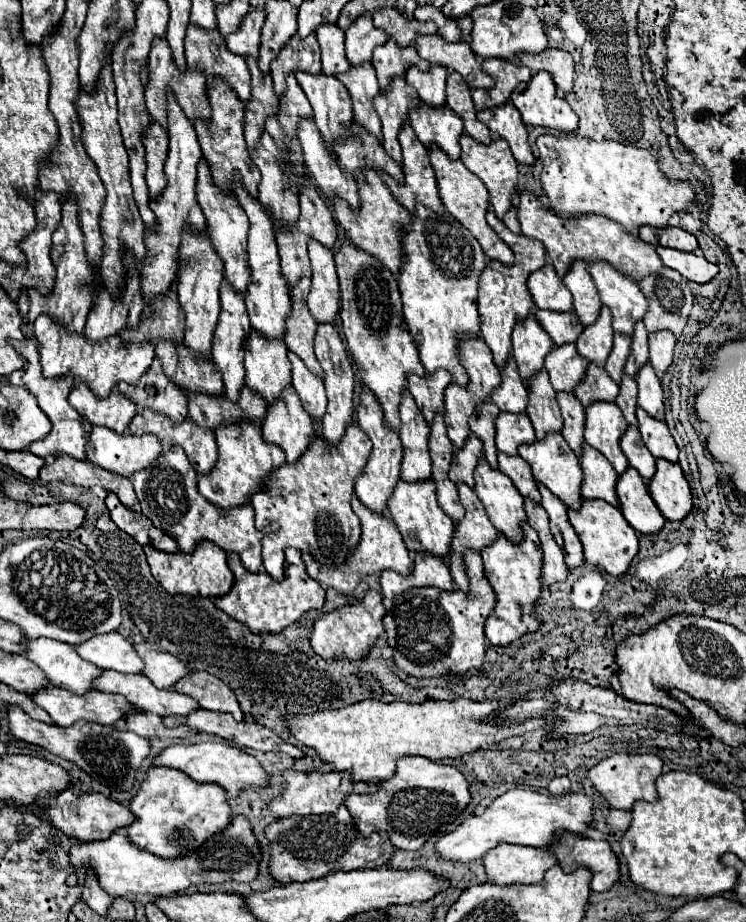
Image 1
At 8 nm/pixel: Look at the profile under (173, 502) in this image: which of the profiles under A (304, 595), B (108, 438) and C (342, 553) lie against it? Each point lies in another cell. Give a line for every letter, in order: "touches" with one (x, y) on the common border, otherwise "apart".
A: touches (243, 563)
B: touches (146, 466)
C: touches (259, 532)

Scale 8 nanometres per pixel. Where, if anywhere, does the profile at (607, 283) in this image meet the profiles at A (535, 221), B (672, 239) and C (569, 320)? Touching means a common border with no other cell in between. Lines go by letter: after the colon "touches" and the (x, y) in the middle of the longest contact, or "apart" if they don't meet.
A: touches (615, 270)
B: apart
C: apart

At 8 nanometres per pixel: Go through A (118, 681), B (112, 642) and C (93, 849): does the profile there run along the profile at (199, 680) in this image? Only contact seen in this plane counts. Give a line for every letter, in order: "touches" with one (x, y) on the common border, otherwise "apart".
A: touches (186, 694)
B: apart
C: apart

